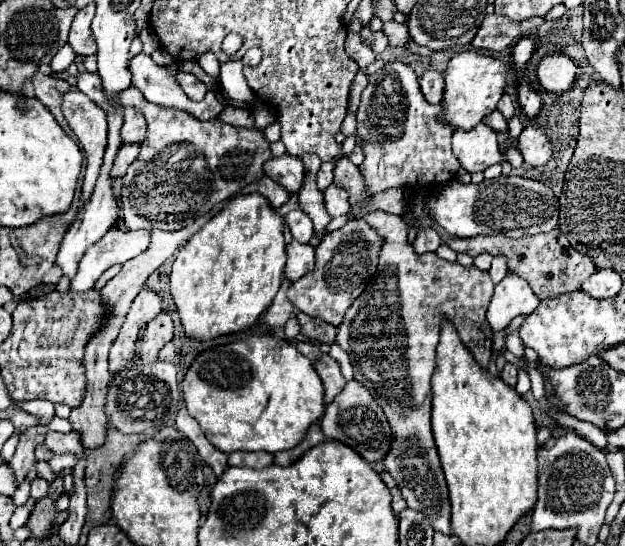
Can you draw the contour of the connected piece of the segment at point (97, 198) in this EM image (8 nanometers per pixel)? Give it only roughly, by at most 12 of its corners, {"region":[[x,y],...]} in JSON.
{"region":[[123,109],[109,111],[109,141],[93,197],[67,229],[57,265],[79,259],[119,219],[111,167],[121,147]]}

